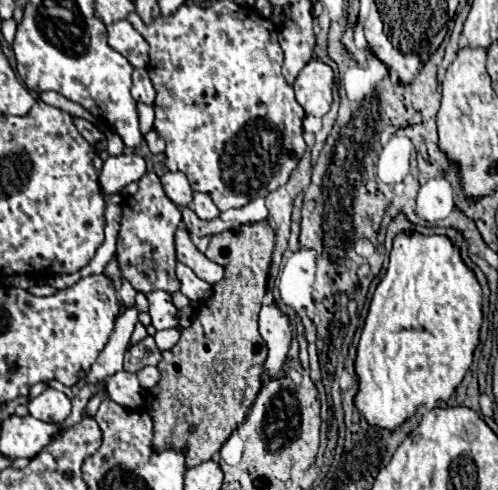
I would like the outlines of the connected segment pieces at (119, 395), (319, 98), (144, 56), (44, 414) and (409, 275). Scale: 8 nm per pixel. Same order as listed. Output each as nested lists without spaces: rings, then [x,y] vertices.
[[[116,372],[106,380],[106,392],[110,400],[124,408],[140,408],[142,406],[142,388],[136,382],[136,372]]]
[[[310,60],[294,82],[294,92],[298,104],[306,114],[322,118],[332,104],[334,72],[320,60]]]
[[[118,20],[108,26],[108,44],[128,58],[134,68],[148,66],[148,42],[128,20]]]
[[[46,388],[40,396],[28,402],[28,410],[30,410],[30,416],[38,420],[62,424],[70,414],[70,398],[60,390]]]
[[[398,234],[390,252],[386,276],[380,280],[372,296],[354,362],[358,376],[358,392],[354,396],[354,404],[364,420],[392,432],[392,428],[400,428],[404,420],[412,418],[420,406],[432,406],[438,400],[448,400],[456,392],[472,364],[480,326],[482,290],[476,276],[462,262],[452,242],[444,236]]]

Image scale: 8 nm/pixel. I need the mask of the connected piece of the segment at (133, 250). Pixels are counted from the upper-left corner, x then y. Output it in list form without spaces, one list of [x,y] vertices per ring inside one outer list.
[[[152,170],[140,178],[138,192],[128,198],[128,206],[132,212],[122,212],[118,250],[116,250],[122,276],[134,286],[136,292],[142,294],[154,290],[176,292],[180,288],[180,282],[174,276],[174,266],[176,266],[174,232],[182,220],[180,208],[172,204],[172,200],[166,196],[160,178]]]

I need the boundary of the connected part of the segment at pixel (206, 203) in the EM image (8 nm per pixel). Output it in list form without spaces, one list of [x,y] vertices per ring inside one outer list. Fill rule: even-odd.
[[[196,192],[196,194],[194,194],[192,210],[196,212],[196,216],[198,216],[200,220],[214,220],[214,218],[220,214],[218,208],[214,206],[214,202],[210,200],[210,196],[204,196],[202,192]]]

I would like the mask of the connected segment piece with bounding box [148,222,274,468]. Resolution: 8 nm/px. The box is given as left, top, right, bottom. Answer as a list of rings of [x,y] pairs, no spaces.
[[[266,222],[246,224],[220,232],[210,238],[206,258],[224,268],[224,278],[212,288],[212,298],[206,300],[206,308],[198,310],[196,320],[202,330],[184,330],[182,342],[172,350],[162,352],[162,362],[158,364],[162,372],[160,384],[150,390],[150,416],[154,422],[152,446],[156,452],[182,450],[186,458],[186,468],[198,466],[212,460],[226,438],[244,422],[248,410],[252,408],[260,392],[260,374],[266,356],[266,344],[258,332],[258,312],[262,298],[266,294],[268,268],[274,252],[274,230]]]

